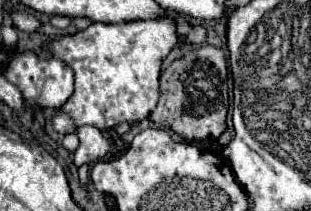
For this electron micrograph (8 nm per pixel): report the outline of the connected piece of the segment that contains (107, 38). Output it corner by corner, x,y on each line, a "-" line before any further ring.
173,18
135,20
125,24
95,22
75,36
53,42
51,50
75,72
75,92
65,108
53,118
59,134
69,134
75,126
91,124
109,130
119,122
141,122
159,100
159,72
163,60
179,44
179,32

